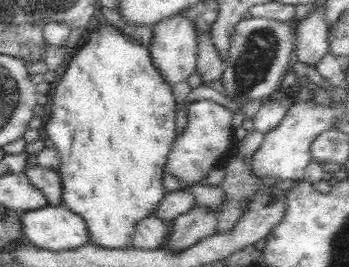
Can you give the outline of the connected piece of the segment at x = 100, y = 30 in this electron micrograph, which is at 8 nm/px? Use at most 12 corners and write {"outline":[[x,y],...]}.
{"outline":[[101,21],[44,133],[89,241],[132,247],[177,135],[141,42]]}

